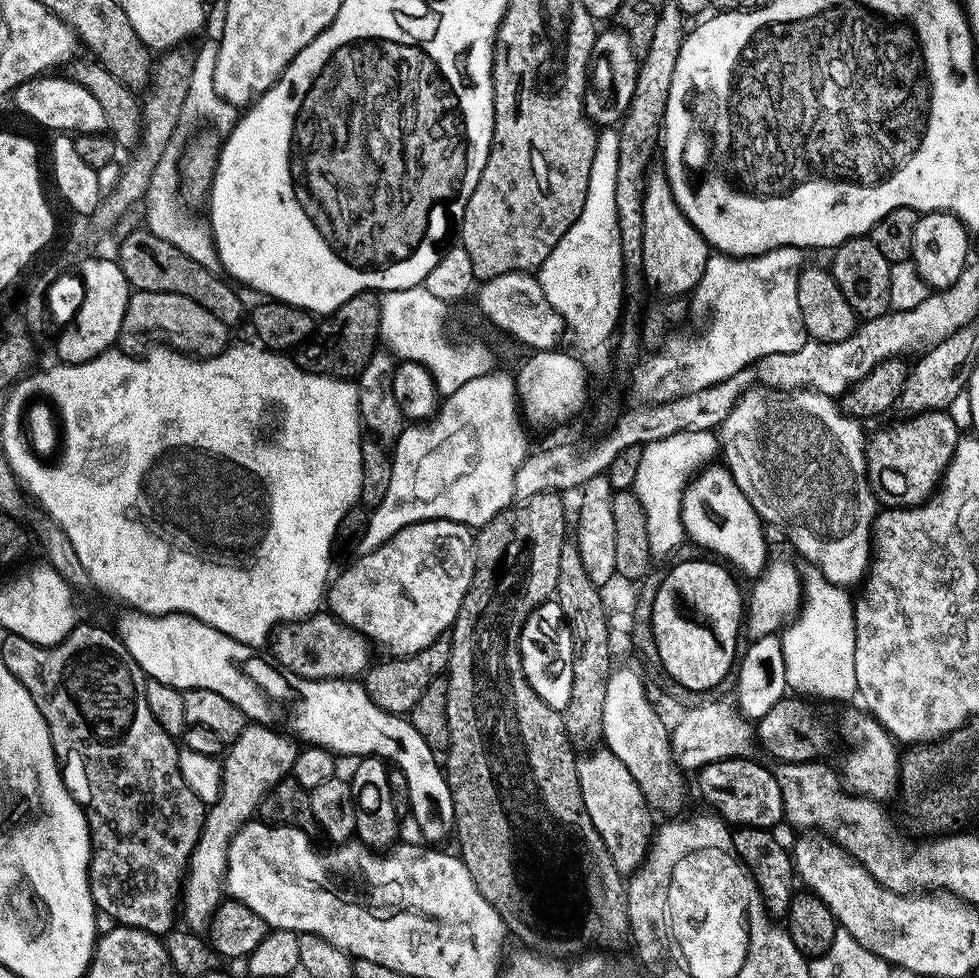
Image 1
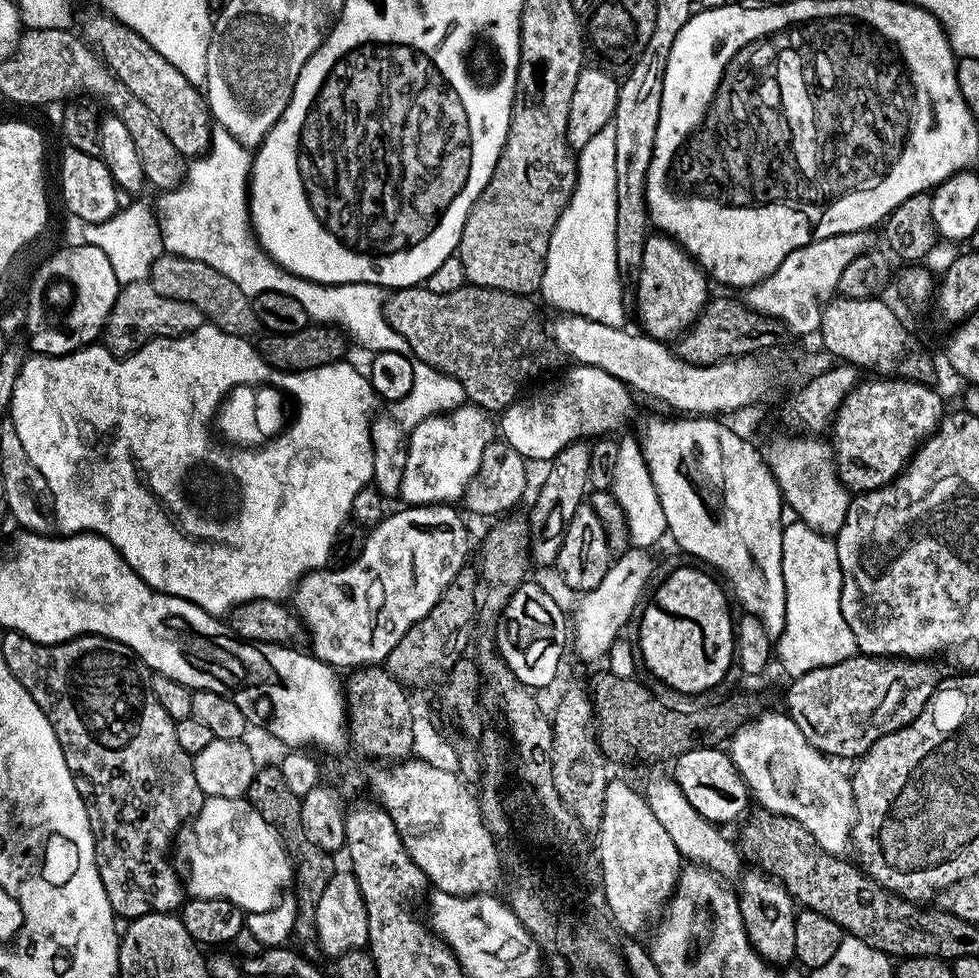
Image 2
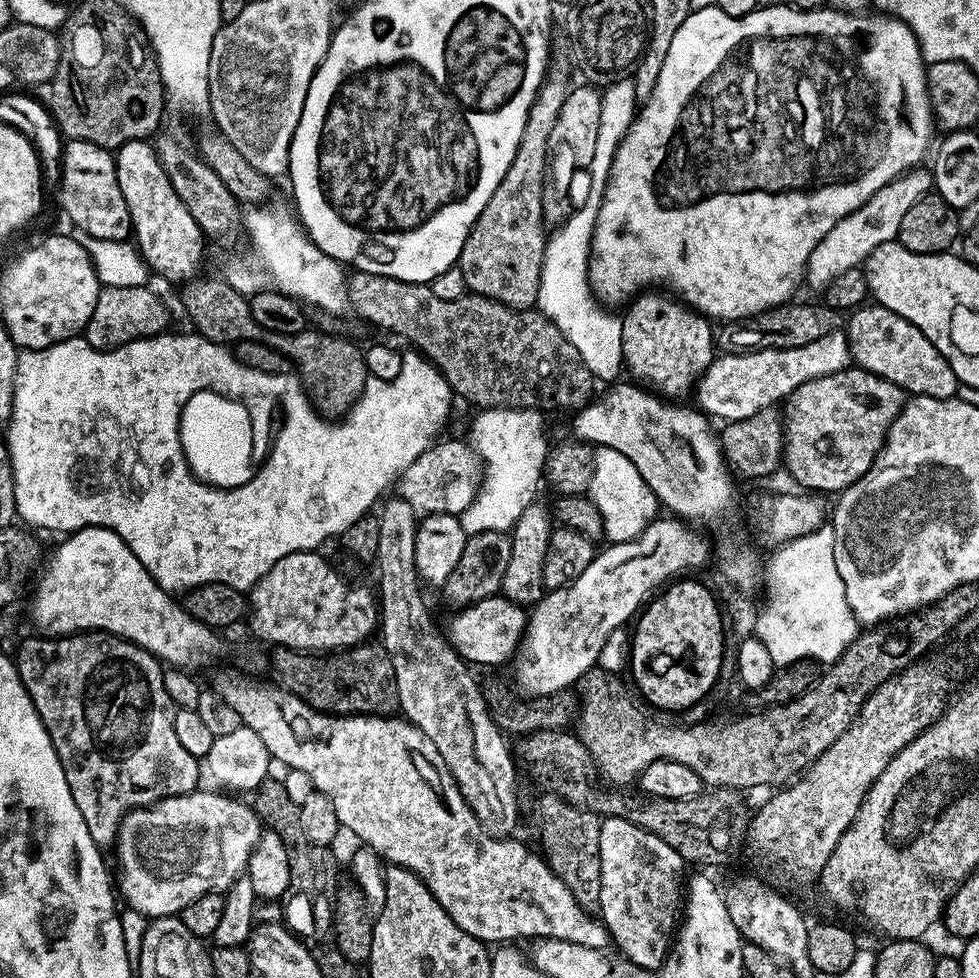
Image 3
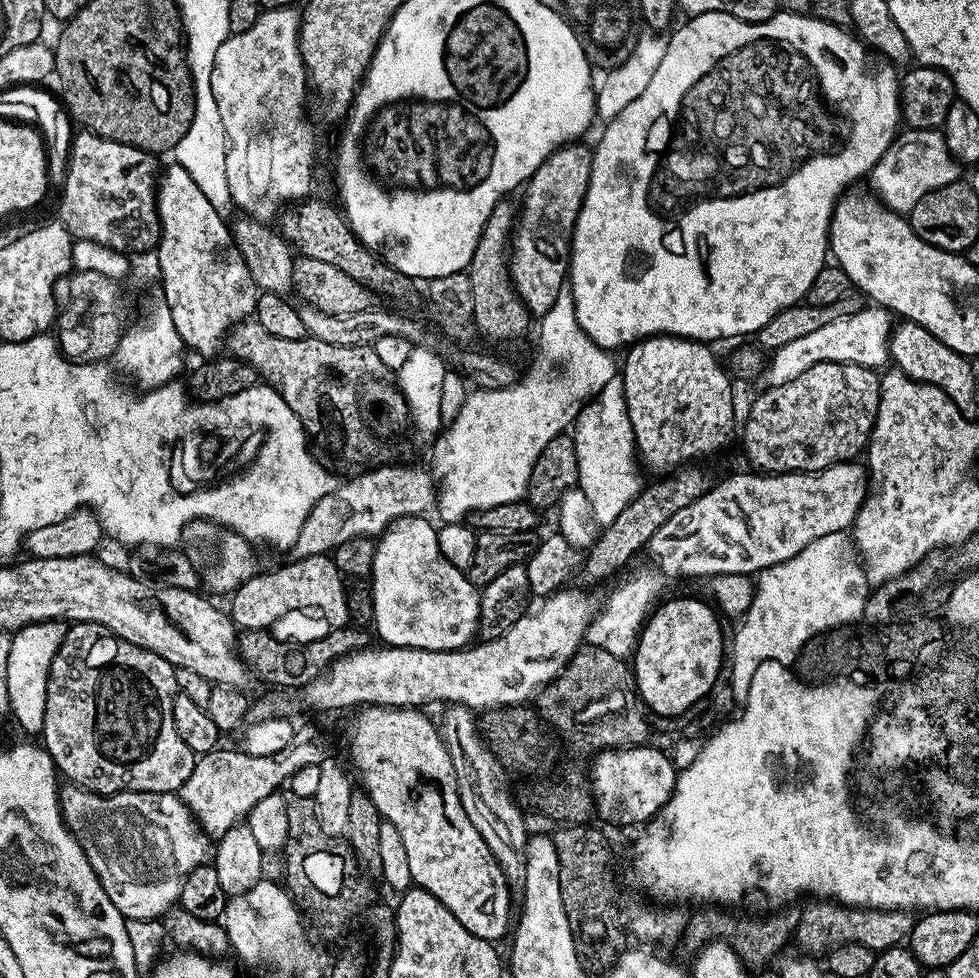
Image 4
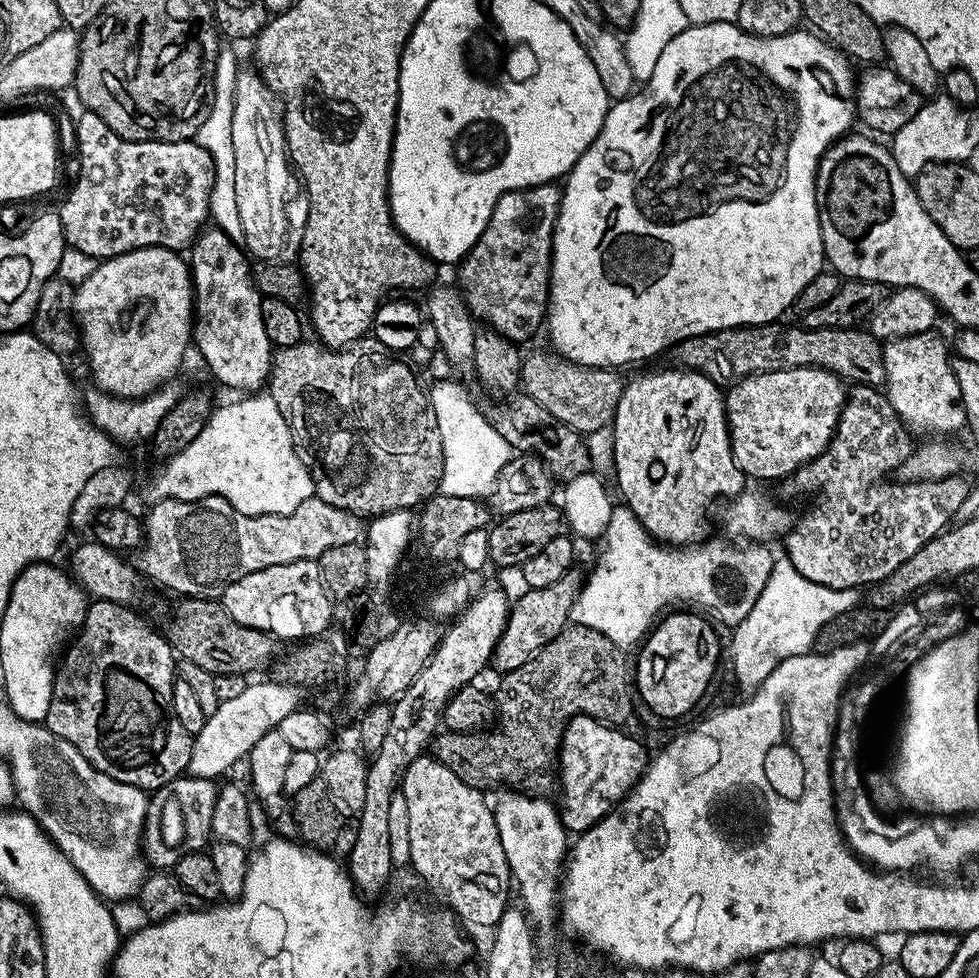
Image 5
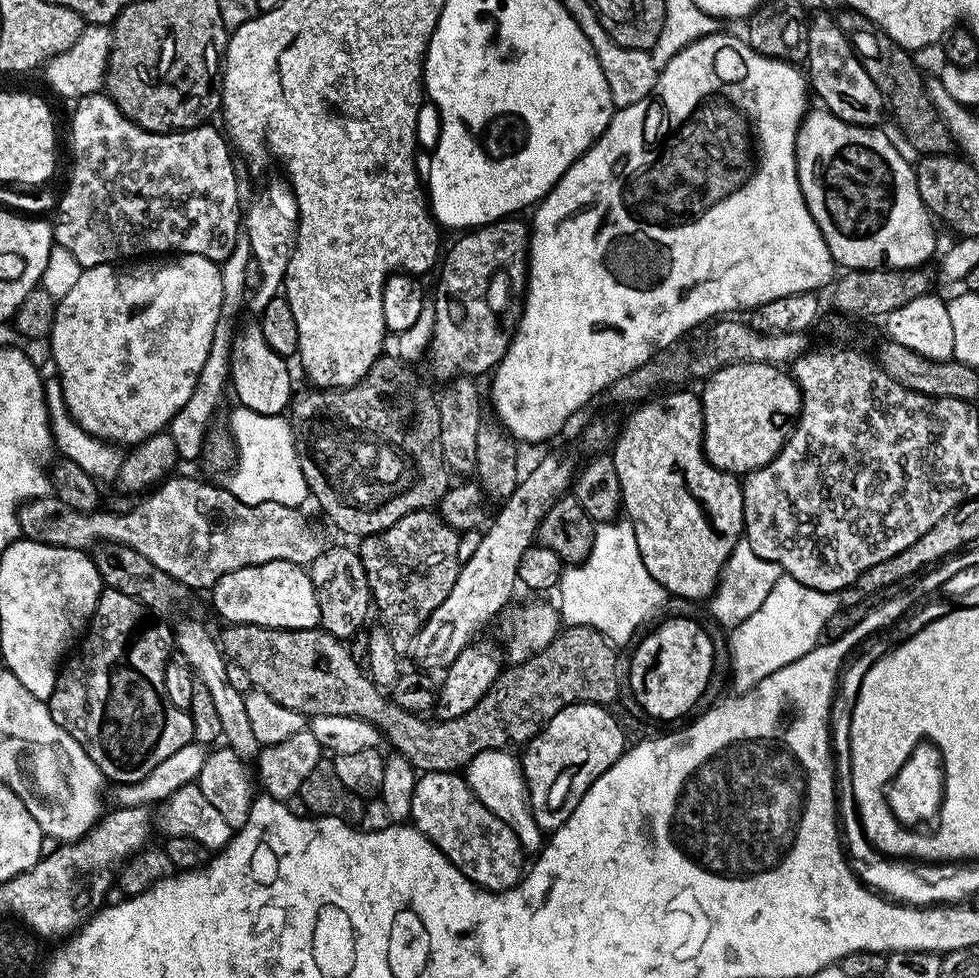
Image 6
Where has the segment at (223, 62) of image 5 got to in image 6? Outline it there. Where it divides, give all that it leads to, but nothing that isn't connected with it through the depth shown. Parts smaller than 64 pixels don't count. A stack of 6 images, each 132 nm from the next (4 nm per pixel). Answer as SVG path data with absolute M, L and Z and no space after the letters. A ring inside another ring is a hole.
M241 231L235 240L234 250L230 257L221 263L223 298L222 310L219 311L218 325L214 330L214 341L211 342L210 353L207 354L206 363L195 383L194 392L182 410L171 420L168 433L176 444L177 454L181 461L198 460L203 455L204 445L207 443L211 426L210 422L224 396L227 393L231 376L229 374L229 362L232 357L232 343L238 330L238 318L242 308L246 306L248 289L245 286L246 267L252 259L248 233Z

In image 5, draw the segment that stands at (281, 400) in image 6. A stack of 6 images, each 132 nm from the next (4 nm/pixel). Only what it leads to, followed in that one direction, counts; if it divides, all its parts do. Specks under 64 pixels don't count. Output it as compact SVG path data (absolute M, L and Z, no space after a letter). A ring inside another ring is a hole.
M208 226L201 231L191 245L190 267L192 270L192 291L194 293L194 348L200 351L208 363L212 376L228 388L241 388L241 393L252 394L263 389L272 374L274 346L266 338L266 326L262 326L262 299L260 291L252 281L252 264L245 249L232 241L222 229Z

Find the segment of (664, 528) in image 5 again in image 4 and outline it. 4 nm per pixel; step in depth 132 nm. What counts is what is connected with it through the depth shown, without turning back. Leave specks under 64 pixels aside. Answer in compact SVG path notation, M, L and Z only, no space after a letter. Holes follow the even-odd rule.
M650 336L646 340L640 340L637 344L627 349L628 357L622 360L622 375L625 384L625 404L629 414L630 424L633 426L633 438L635 440L635 451L639 459L644 459L644 464L652 474L667 474L689 462L699 461L699 456L712 456L732 436L732 419L736 416L736 408L732 405L732 384L725 365L716 361L716 356L711 352L707 343L699 340L685 340L682 336Z

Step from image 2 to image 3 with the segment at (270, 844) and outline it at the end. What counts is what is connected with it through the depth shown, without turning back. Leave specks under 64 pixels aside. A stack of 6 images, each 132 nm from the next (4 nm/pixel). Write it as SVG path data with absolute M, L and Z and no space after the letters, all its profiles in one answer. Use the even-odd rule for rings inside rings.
M197 790L187 792L184 796L168 796L147 808L136 808L124 815L124 820L116 831L114 845L116 860L120 863L118 892L122 900L124 895L125 902L134 911L141 912L147 918L175 916L190 902L209 895L213 891L212 883L220 871L228 872L233 868L234 871L243 873L247 869L248 857L252 855L257 840L262 836L262 823L253 809L240 801L243 799L216 792Z

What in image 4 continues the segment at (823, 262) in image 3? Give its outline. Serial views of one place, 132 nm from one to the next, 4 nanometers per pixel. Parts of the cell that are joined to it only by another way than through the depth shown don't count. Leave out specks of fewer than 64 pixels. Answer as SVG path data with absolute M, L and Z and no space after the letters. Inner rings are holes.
M907 129L899 133L892 147L879 159L870 173L873 189L881 203L900 215L909 215L919 199L938 186L961 179L961 165L950 153L939 129Z

